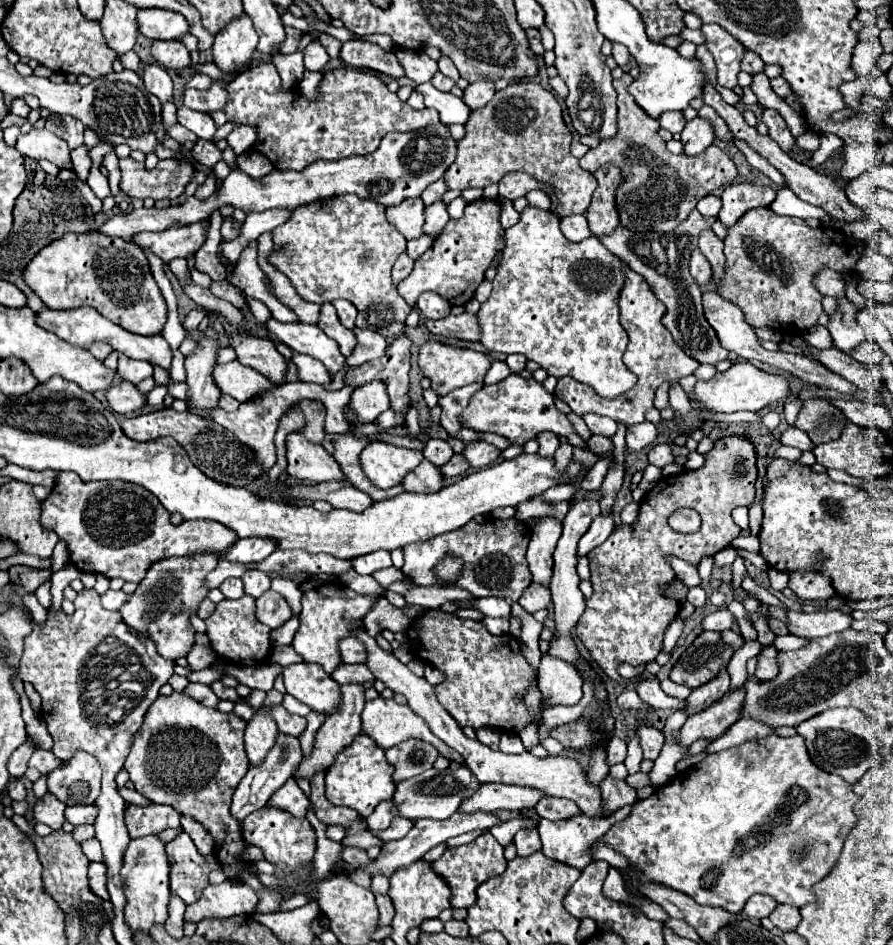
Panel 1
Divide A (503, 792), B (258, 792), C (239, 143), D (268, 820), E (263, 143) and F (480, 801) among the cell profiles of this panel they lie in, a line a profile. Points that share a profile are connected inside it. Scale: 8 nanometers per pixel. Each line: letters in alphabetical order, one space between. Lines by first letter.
A F
B
C
D
E

